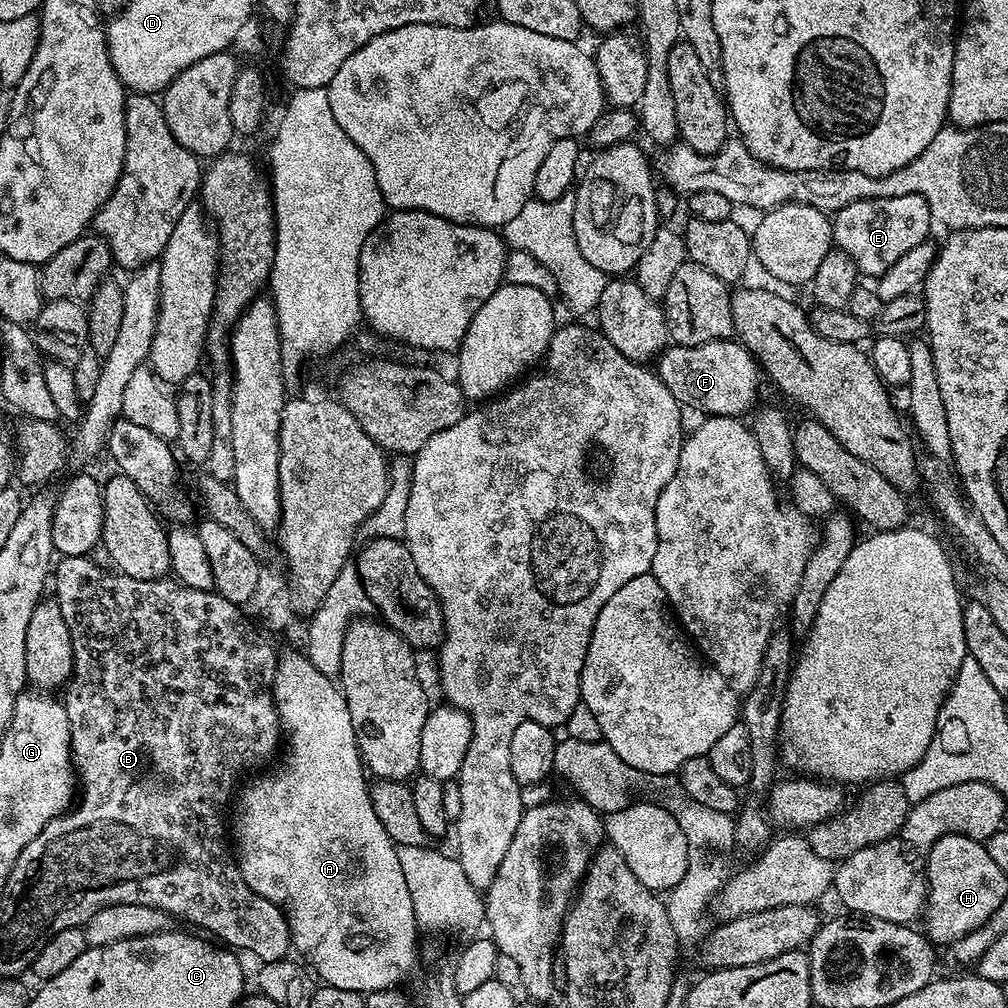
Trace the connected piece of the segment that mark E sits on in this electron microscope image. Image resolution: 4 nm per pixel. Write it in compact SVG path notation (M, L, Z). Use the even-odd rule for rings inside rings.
M902 194L902 198L880 198L852 202L850 206L842 206L832 217L832 242L839 251L847 254L854 262L857 273L861 277L872 276L879 278L902 258L914 246L925 243L929 239L928 231L934 228L934 221L930 214L930 206L926 206L926 198L918 194Z

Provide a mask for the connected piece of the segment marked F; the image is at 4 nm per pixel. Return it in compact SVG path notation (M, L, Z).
M735 339L715 340L698 346L669 346L660 353L659 364L660 381L685 409L697 408L704 412L700 414L708 416L740 418L757 407L756 395L760 392L762 372L748 349Z

